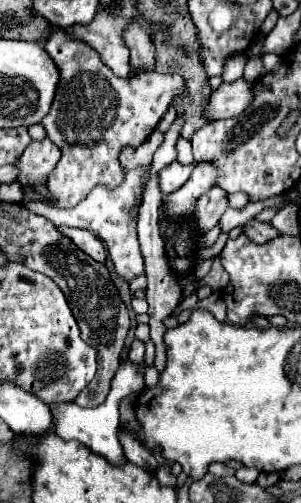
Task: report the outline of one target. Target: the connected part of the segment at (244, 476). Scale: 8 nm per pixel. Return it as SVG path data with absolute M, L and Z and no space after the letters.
M245 466L238 469L235 473L235 476L241 482L252 484L257 480L259 471L255 468Z

